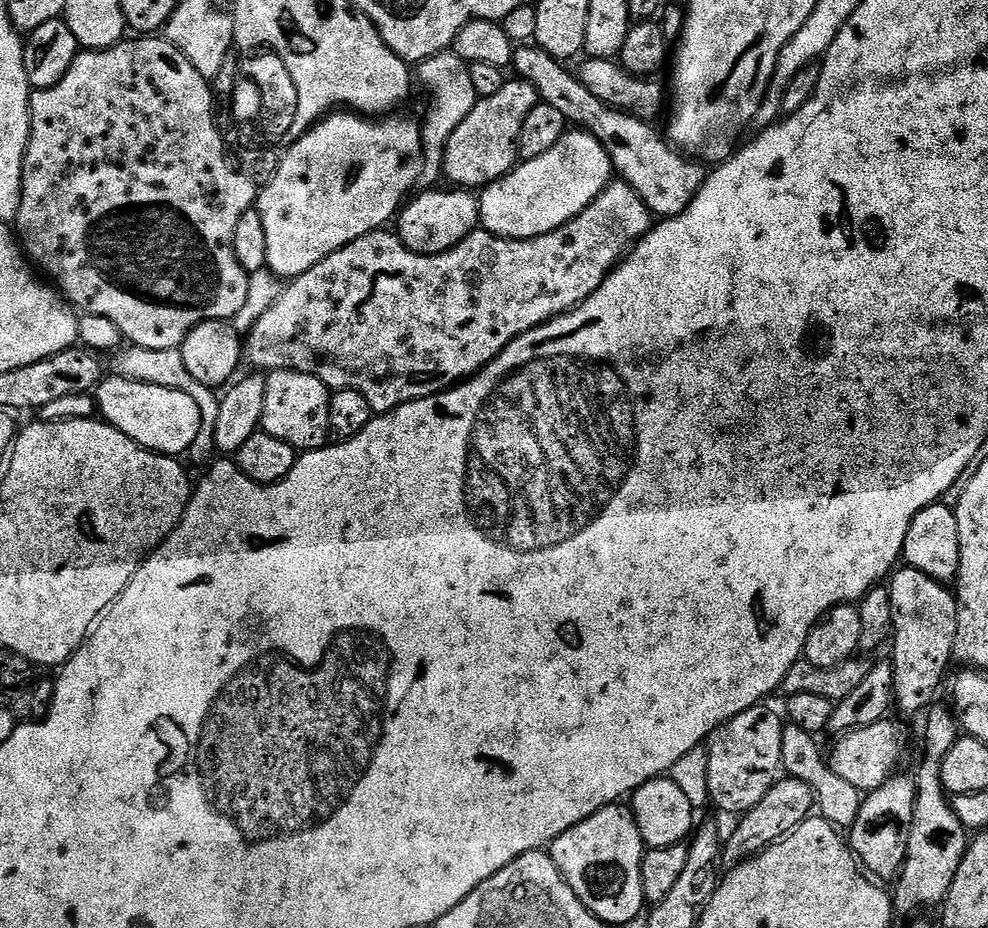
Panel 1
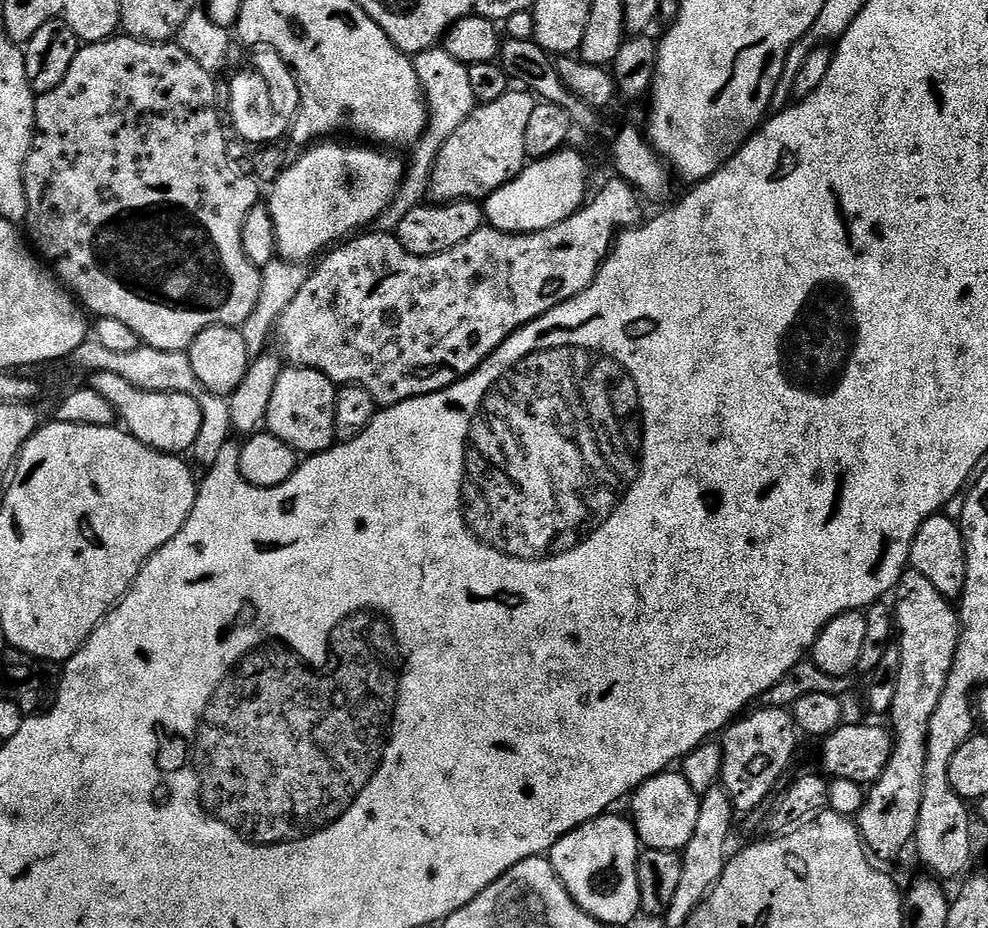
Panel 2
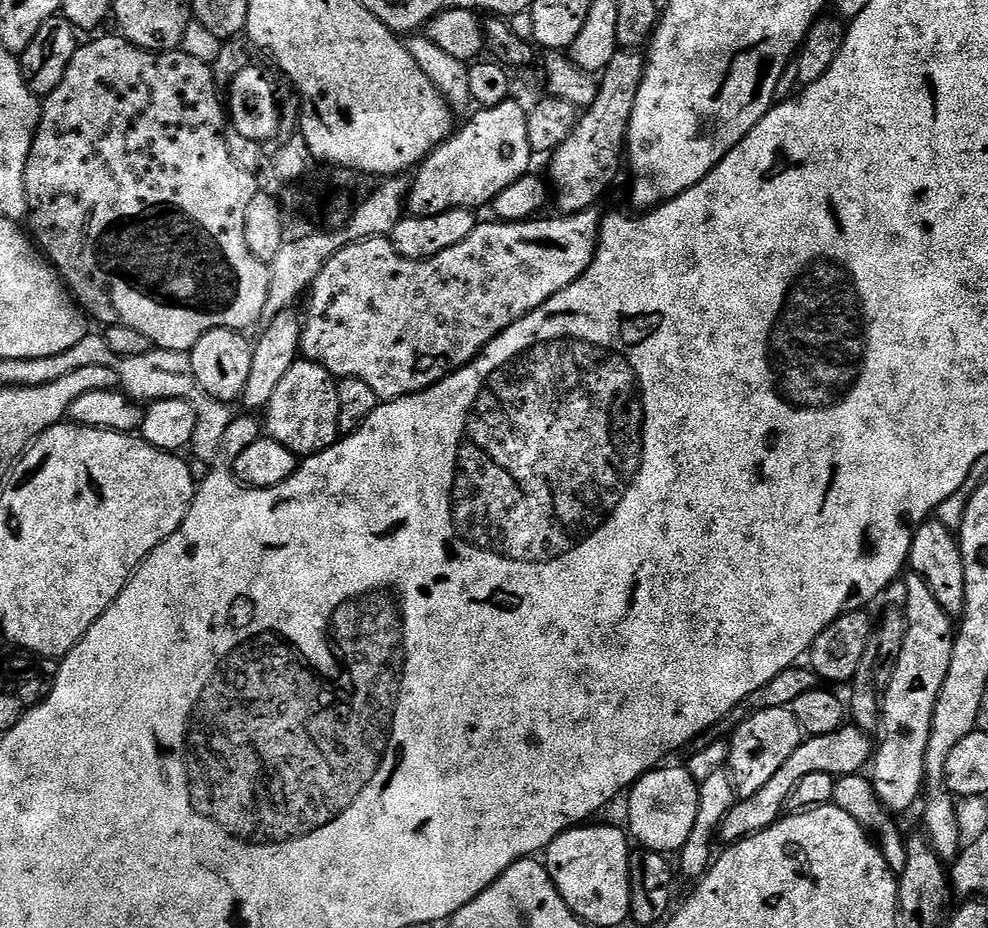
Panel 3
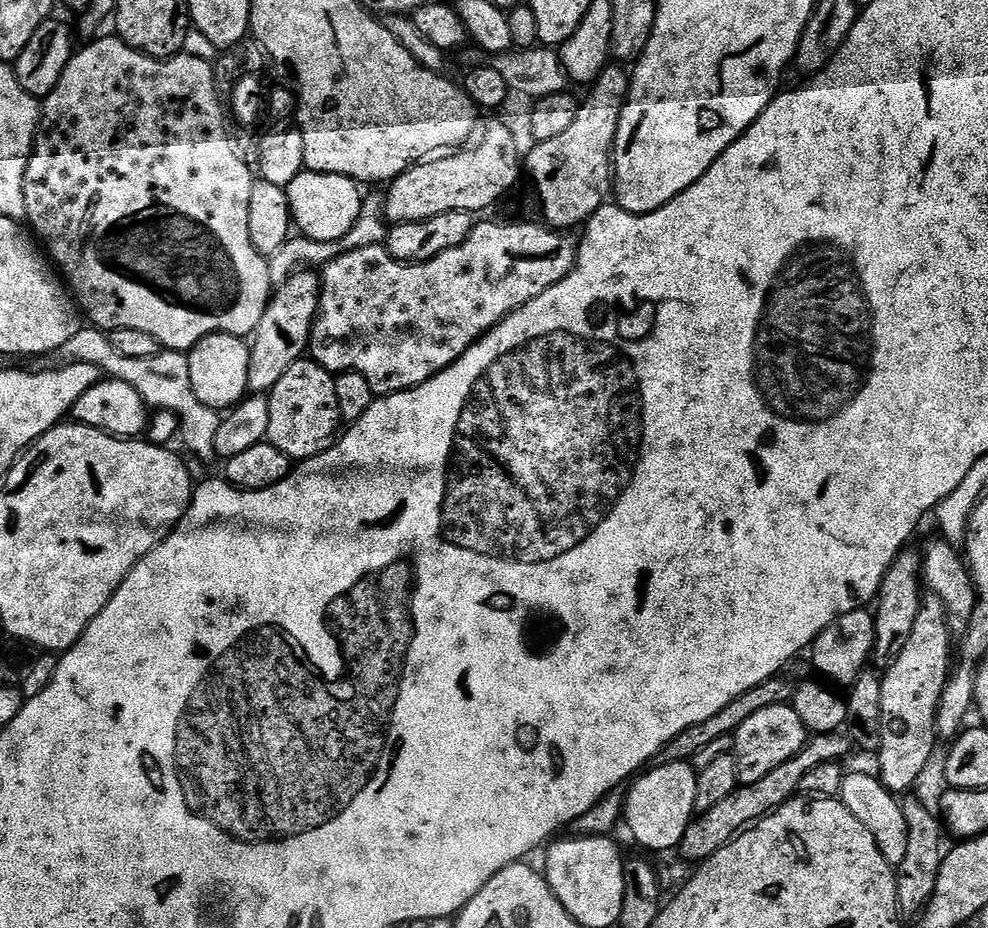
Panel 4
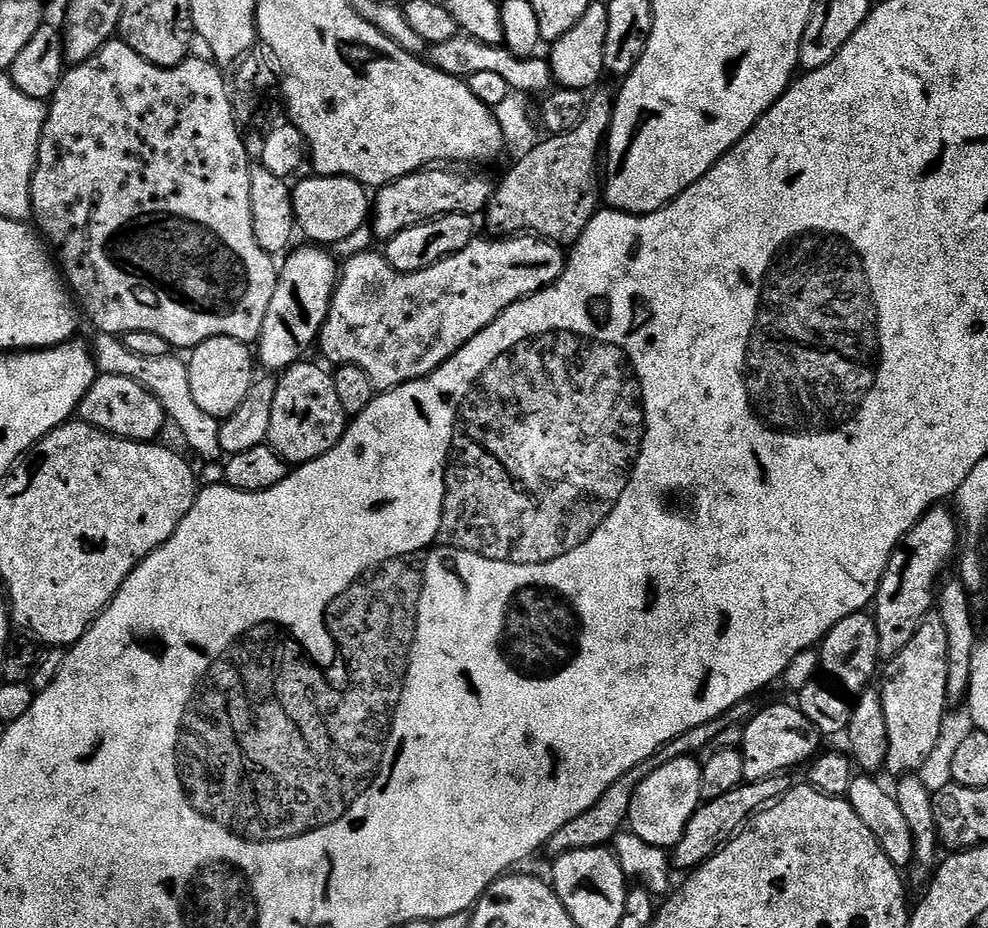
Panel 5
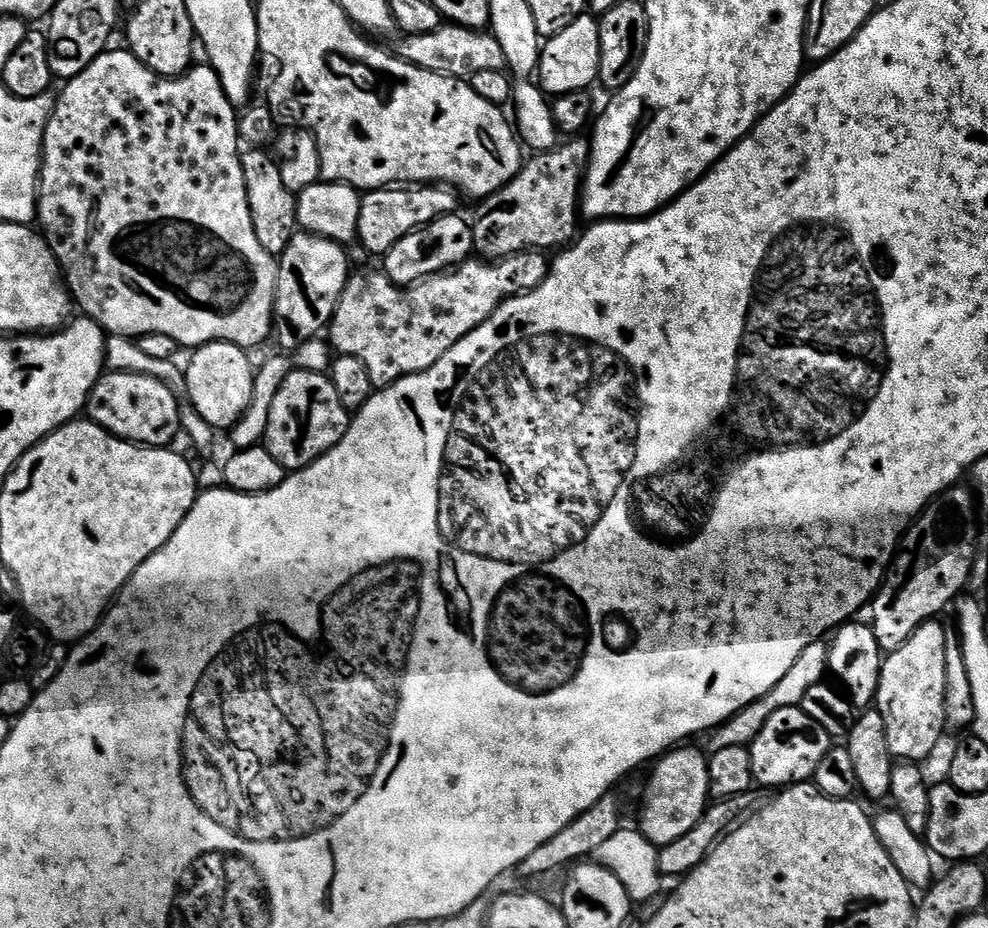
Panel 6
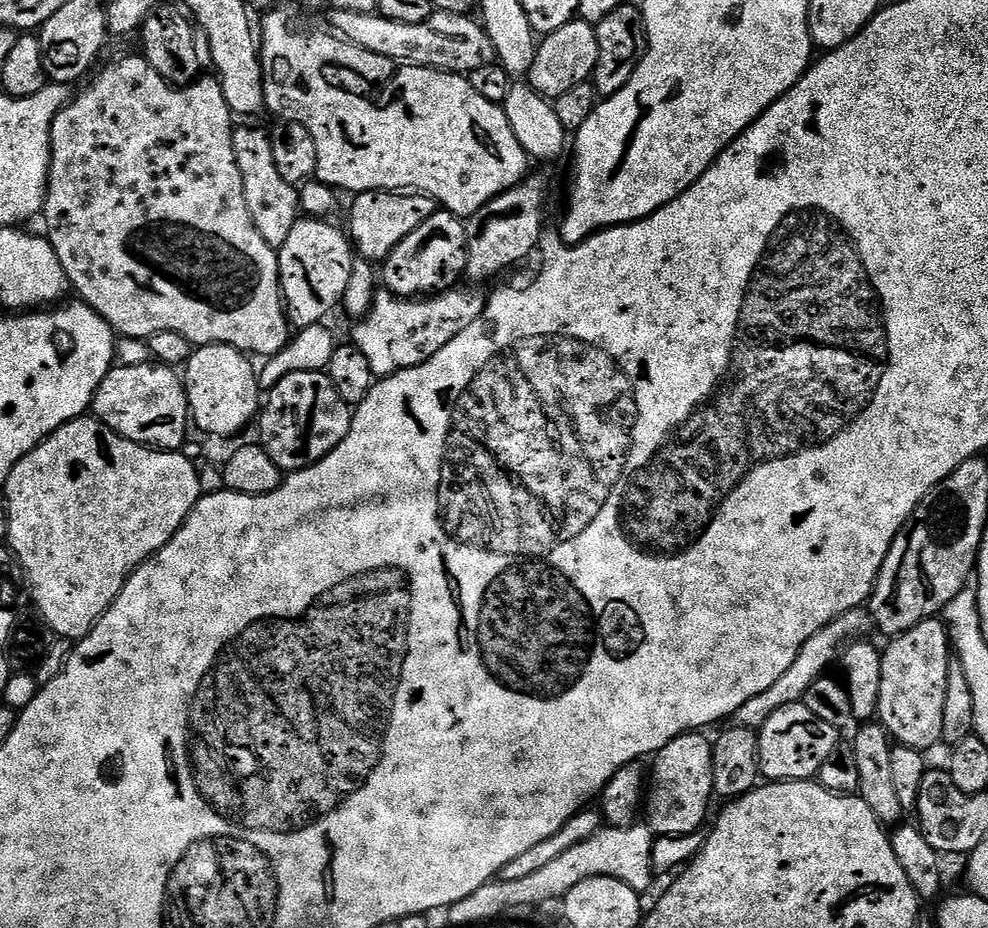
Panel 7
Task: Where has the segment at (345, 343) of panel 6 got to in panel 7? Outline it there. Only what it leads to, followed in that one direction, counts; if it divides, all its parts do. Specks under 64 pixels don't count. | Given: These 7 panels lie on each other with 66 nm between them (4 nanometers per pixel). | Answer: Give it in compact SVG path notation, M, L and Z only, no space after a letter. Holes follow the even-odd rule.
M457 286L447 292L429 294L423 298L395 296L387 290L375 293L372 308L361 319L355 321L356 329L350 336L370 362L370 370L377 376L393 376L396 372L417 368L426 363L446 342L454 342L470 322L474 322L484 313L485 293L475 287Z

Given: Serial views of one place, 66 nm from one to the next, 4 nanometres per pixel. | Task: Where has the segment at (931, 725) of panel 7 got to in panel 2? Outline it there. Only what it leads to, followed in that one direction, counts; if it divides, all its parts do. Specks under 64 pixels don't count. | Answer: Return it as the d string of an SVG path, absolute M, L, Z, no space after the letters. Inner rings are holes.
M905 571L895 589L895 596L894 628L898 640L900 636L900 669L896 672L896 684L891 693L890 731L894 743L890 762L886 762L882 774L871 785L854 820L867 851L877 861L892 860L907 844L909 847L913 843L918 810L922 804L930 718L934 718L938 698L942 698L946 690L960 641L960 617L953 601L938 594L937 588L924 575Z

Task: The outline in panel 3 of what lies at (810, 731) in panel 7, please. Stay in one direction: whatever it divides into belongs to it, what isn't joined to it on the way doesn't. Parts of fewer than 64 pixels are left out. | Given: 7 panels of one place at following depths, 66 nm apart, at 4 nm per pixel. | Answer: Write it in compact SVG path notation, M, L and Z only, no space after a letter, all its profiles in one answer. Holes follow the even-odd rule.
M775 708L774 710L753 712L743 722L735 725L733 732L736 733L730 736L731 748L727 767L730 769L732 782L736 786L737 793L741 797L758 794L758 790L762 790L762 786L766 786L766 782L770 782L770 778L774 778L774 774L778 774L778 770L786 762L786 758L790 758L790 754L794 754L794 750L798 750L798 746L802 743L798 718L794 718L791 708Z

